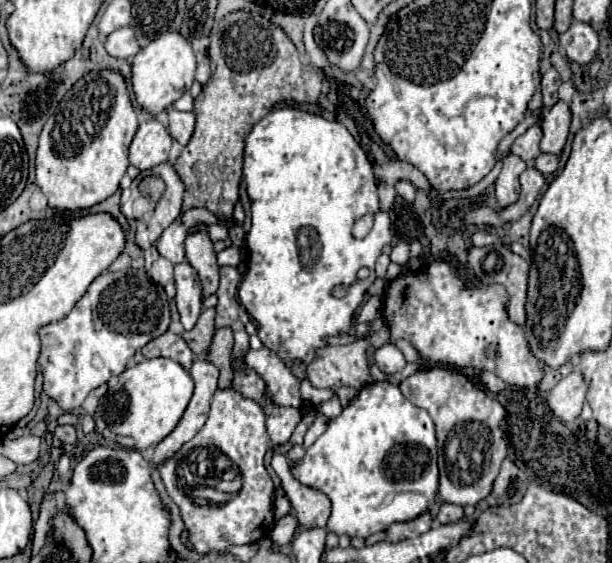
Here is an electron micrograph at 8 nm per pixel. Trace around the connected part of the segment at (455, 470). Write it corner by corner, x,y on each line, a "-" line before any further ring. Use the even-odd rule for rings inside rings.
428,368
418,370
416,374
408,376
400,382
400,392
408,398
414,406
426,410
436,424
436,438
438,438
438,466
440,466
440,488
438,494
448,504
478,504
492,492
492,484
500,472
500,464
506,458
506,440
500,430
500,422
506,414
502,404
482,388
476,388
464,374
452,368

